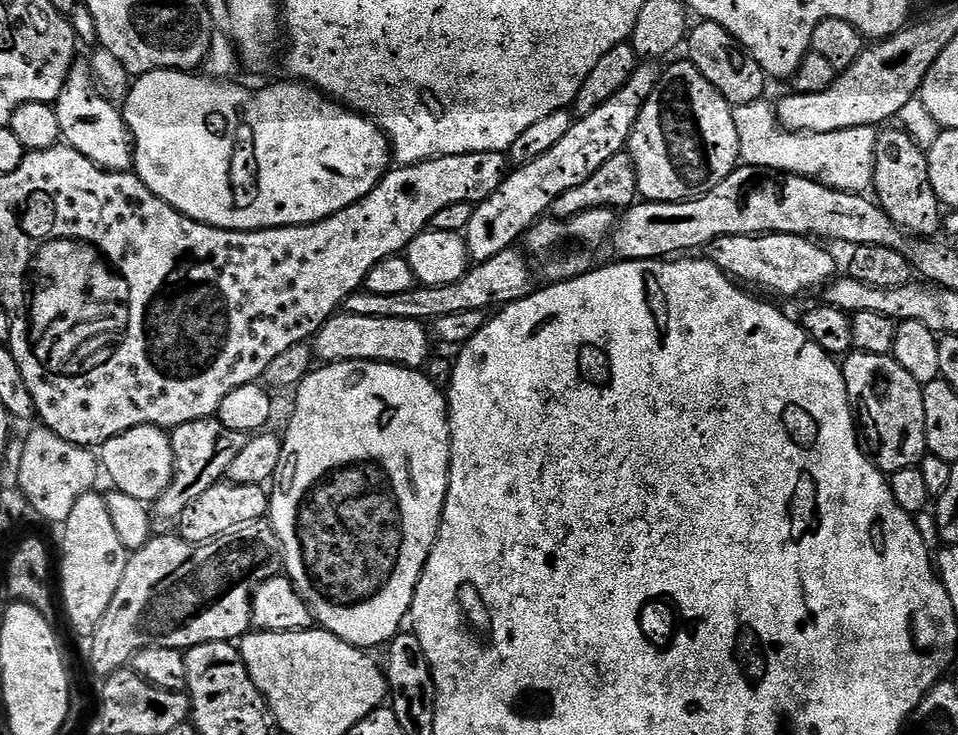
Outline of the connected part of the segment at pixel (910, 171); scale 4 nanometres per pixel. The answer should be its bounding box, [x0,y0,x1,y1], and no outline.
[872,126,942,237]

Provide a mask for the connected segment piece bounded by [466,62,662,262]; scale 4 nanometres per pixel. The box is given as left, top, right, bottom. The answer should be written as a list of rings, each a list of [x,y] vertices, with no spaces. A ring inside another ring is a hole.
[[[637,63],[630,82],[626,82],[626,86],[618,90],[614,98],[609,98],[591,114],[579,117],[568,133],[552,149],[546,150],[546,154],[534,158],[534,162],[526,162],[526,166],[512,168],[505,175],[502,186],[498,186],[490,198],[473,207],[466,229],[469,257],[476,262],[494,258],[494,254],[502,254],[502,250],[523,241],[537,220],[551,213],[552,203],[562,198],[566,190],[574,190],[574,186],[586,182],[586,178],[590,178],[598,166],[610,162],[614,154],[625,151],[634,122],[638,122],[642,106],[646,106],[650,94],[654,94],[661,71],[659,63]]]

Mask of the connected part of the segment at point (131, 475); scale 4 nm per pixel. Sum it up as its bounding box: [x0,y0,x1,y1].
[98,424,176,502]

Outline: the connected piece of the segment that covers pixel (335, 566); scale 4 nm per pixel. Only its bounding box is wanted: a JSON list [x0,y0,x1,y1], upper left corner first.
[270,360,452,650]

